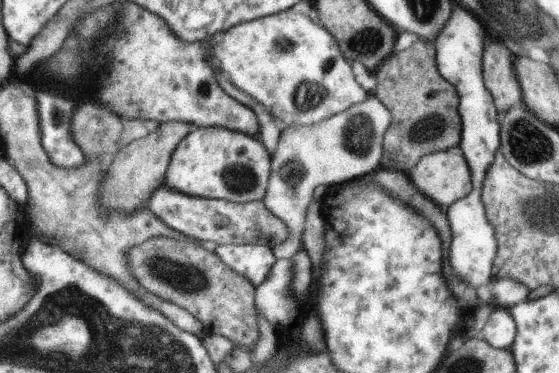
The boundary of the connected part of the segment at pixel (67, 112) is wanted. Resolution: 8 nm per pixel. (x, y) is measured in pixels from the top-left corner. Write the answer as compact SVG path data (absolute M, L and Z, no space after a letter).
M43 88L34 89L35 100L37 100L37 110L39 110L39 128L41 128L41 146L51 164L61 168L79 168L88 161L83 150L77 146L71 134L71 122L75 114L75 100L67 98L59 92L43 90Z

